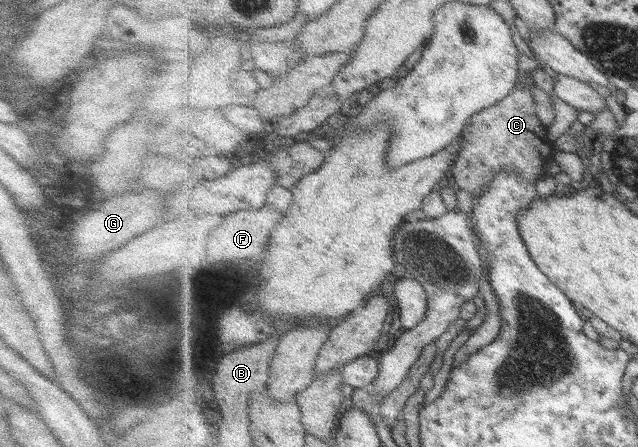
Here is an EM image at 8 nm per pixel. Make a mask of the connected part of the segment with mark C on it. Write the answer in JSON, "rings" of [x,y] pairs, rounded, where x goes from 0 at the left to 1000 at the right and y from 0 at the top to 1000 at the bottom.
{"rings":[[[823,163],[818,186],[806,192],[785,228],[749,251],[724,300],[724,338],[708,374],[708,412],[721,425],[732,425],[741,438],[754,438],[774,398],[793,380],[812,380],[832,407],[845,407],[856,394],[853,376],[871,358],[870,324],[861,313],[854,280],[845,268],[837,217],[839,179]]]}

